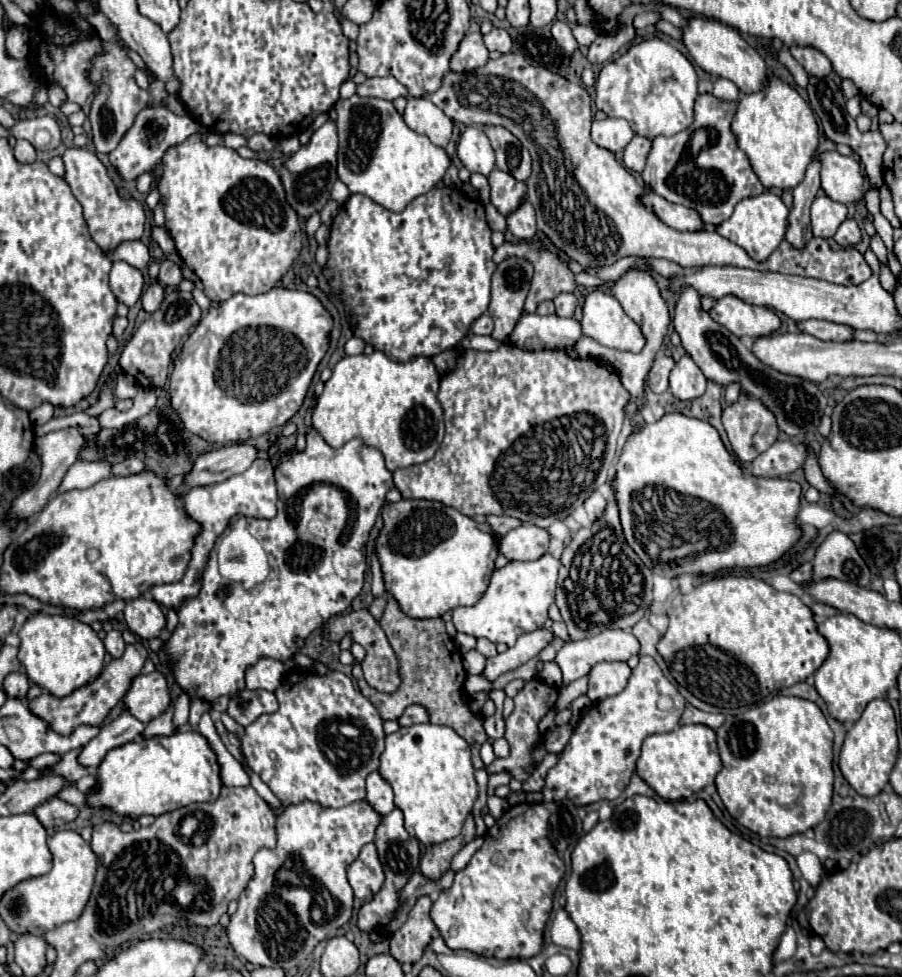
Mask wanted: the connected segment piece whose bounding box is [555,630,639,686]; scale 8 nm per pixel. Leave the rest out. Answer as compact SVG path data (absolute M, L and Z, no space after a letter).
M605 630L599 636L567 642L555 662L563 672L563 686L585 676L597 662L613 662L613 660L629 660L639 652L639 640L631 632L621 630Z

